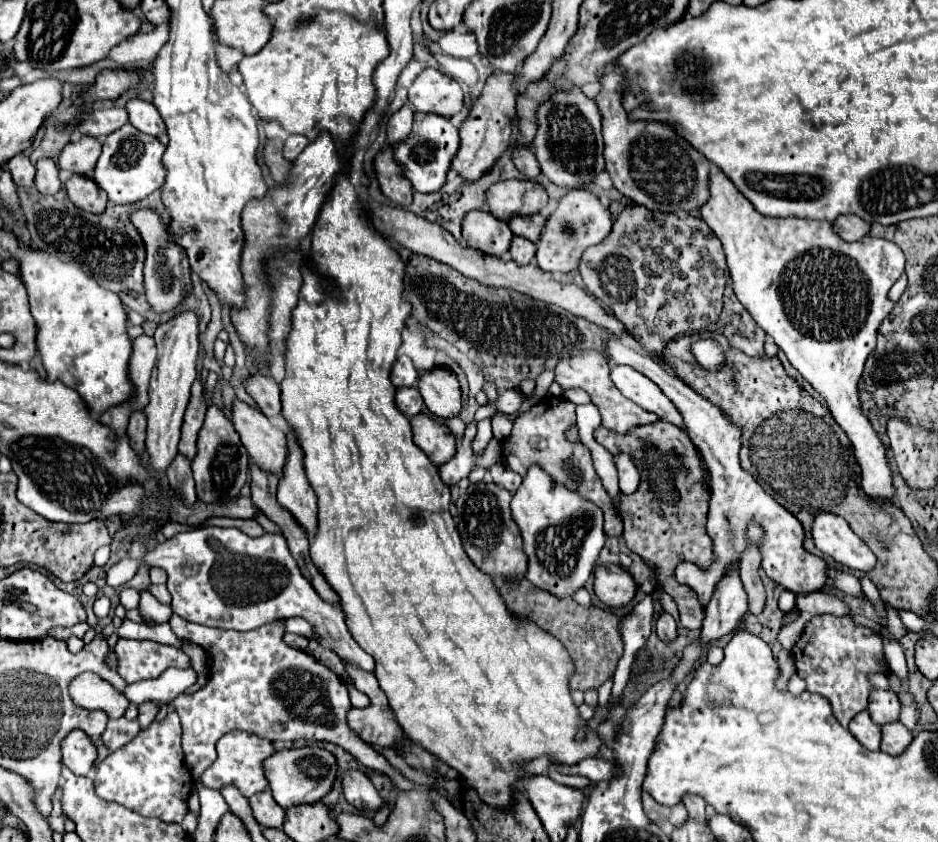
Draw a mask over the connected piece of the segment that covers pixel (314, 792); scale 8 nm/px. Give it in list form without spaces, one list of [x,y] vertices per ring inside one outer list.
[[[317,746],[279,750],[269,756],[269,760],[265,760],[265,776],[279,806],[291,808],[295,804],[315,804],[331,792],[337,778],[337,762],[329,750]]]

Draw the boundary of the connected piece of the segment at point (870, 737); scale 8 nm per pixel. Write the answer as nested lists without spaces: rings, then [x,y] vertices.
[[[869,712],[857,714],[857,716],[851,720],[851,724],[849,724],[849,732],[851,732],[867,750],[879,750],[881,728],[871,720]]]

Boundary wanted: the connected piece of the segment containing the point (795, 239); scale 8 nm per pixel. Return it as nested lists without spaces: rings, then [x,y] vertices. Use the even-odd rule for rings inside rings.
[[[711,170],[711,198],[701,208],[703,220],[717,234],[723,244],[727,266],[731,274],[731,286],[737,300],[747,308],[753,320],[775,340],[785,352],[789,362],[801,372],[801,376],[827,400],[827,406],[837,424],[849,436],[855,458],[861,466],[861,486],[871,498],[893,498],[891,468],[885,456],[885,448],[863,416],[857,398],[857,382],[863,372],[867,356],[875,348],[875,336],[881,322],[893,310],[887,294],[905,270],[905,256],[901,248],[889,240],[865,236],[857,242],[841,240],[829,222],[807,218],[769,218],[759,214],[753,204],[729,182],[721,170]]]

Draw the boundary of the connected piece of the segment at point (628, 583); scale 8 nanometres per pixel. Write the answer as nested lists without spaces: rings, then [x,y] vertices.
[[[605,564],[595,568],[595,594],[609,608],[627,606],[637,592],[631,574],[619,564]]]

